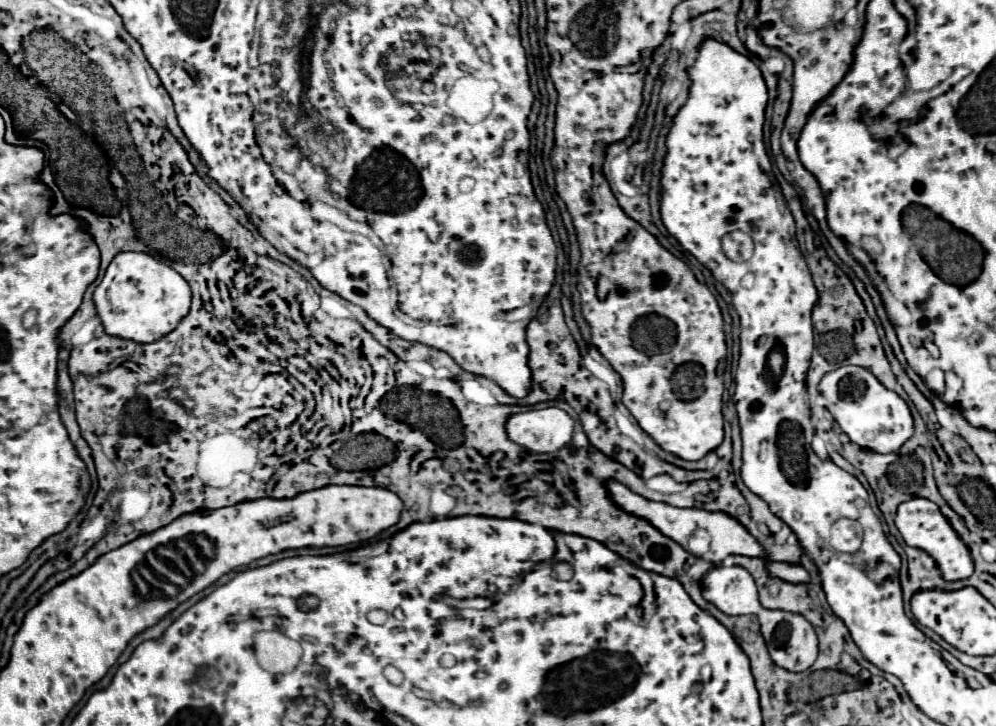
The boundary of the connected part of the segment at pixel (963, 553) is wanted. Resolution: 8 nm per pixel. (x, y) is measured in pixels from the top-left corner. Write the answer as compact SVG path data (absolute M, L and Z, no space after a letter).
M913 497L905 503L901 503L897 509L897 521L895 523L897 523L897 529L903 535L907 545L923 549L925 553L929 553L935 559L945 581L959 581L959 579L971 577L971 573L973 573L971 553L933 501Z

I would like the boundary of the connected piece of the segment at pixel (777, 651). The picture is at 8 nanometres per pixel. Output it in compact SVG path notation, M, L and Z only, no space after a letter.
M761 609L757 613L759 623L761 623L761 635L767 643L769 655L775 665L787 669L787 671L807 671L815 659L817 659L817 635L813 625L797 613L789 611L771 611L771 609Z

